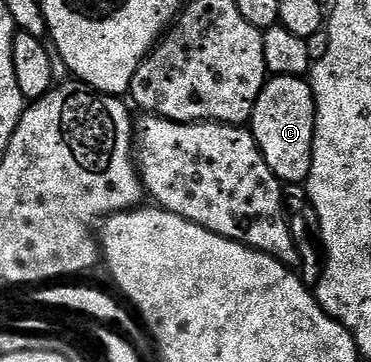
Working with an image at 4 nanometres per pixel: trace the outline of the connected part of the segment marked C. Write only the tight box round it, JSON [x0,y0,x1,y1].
[249,75,315,185]

